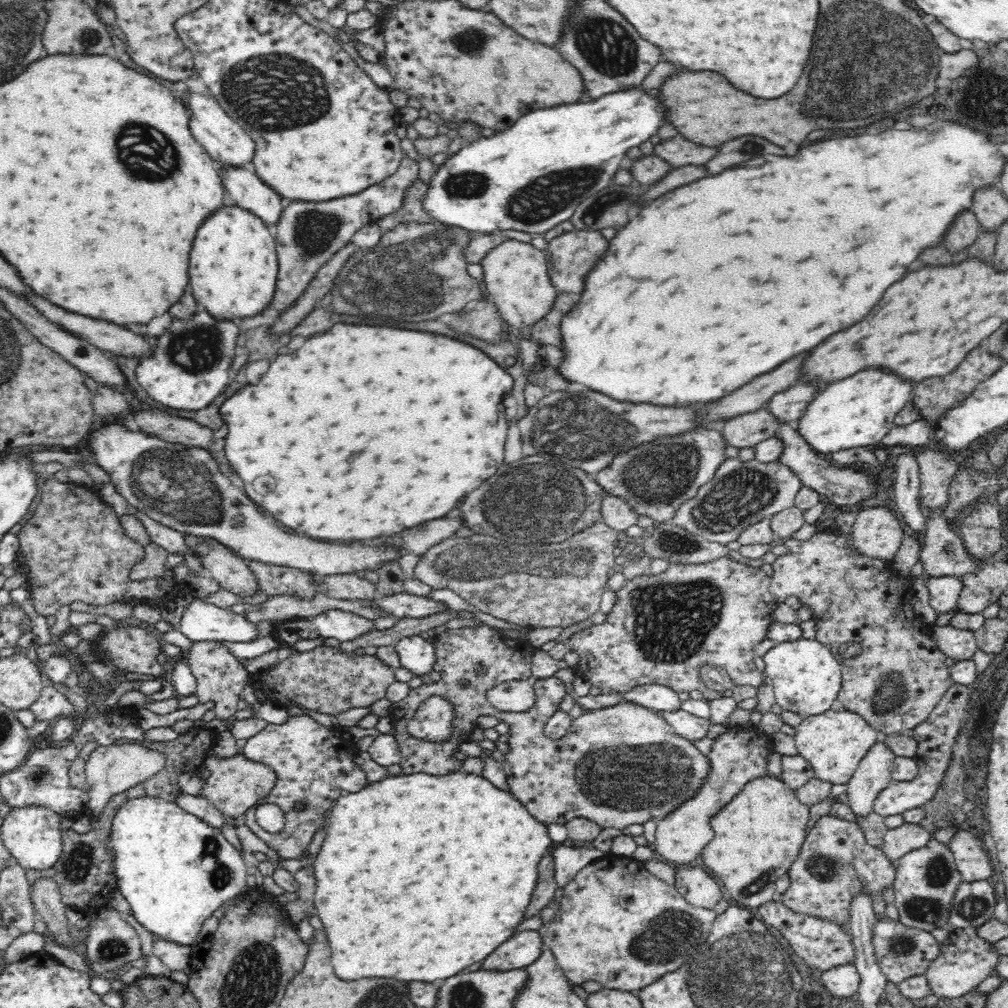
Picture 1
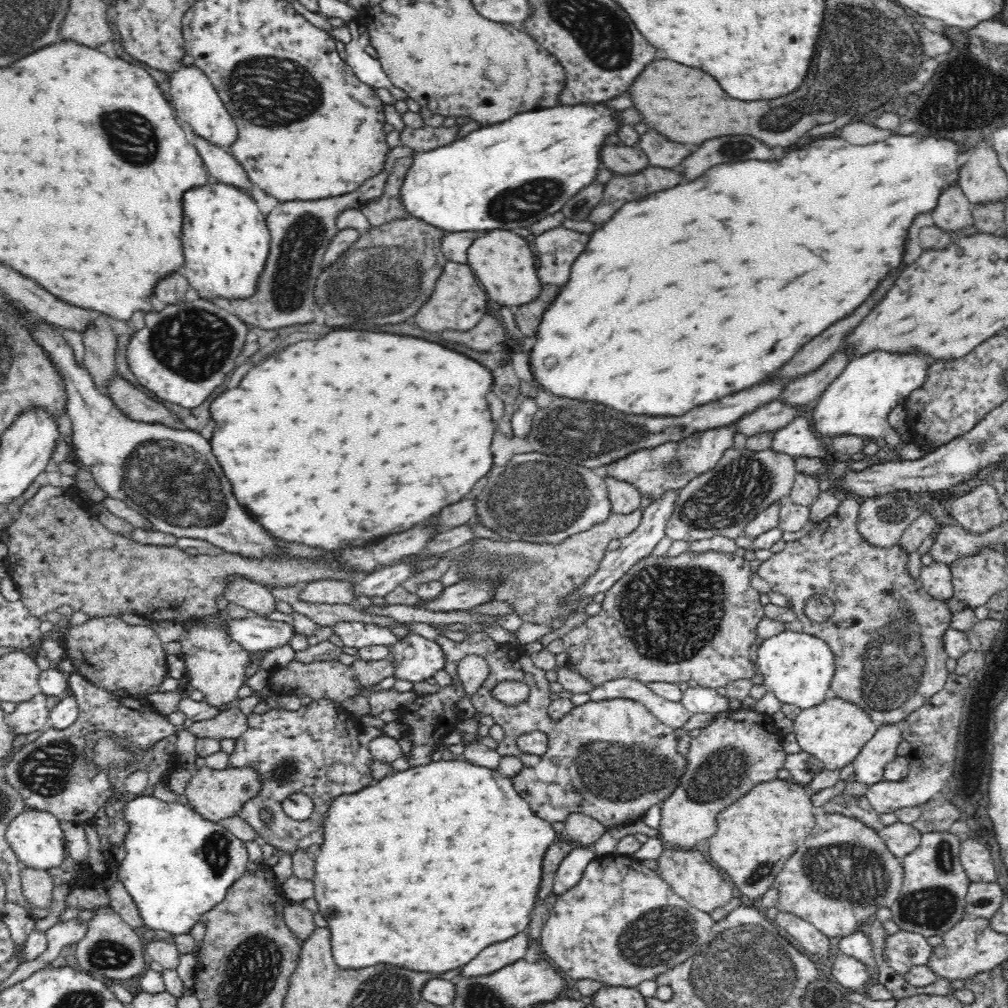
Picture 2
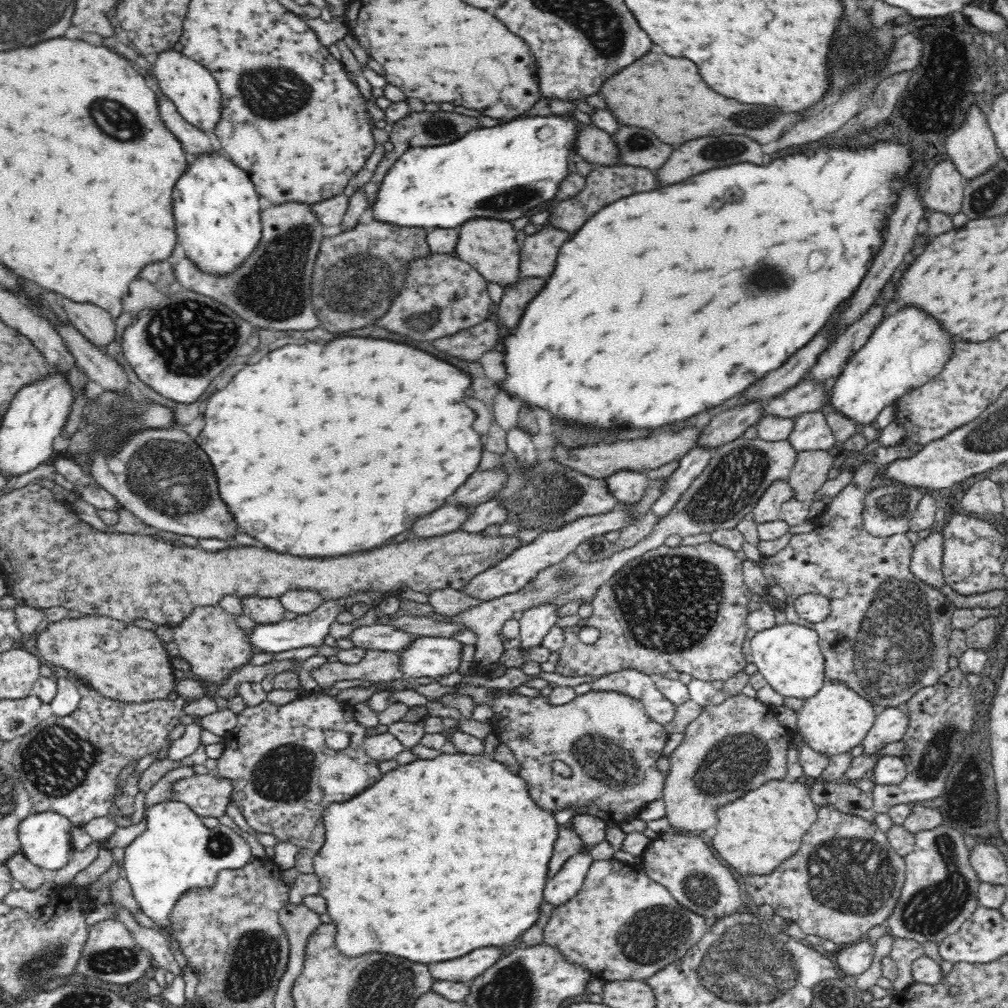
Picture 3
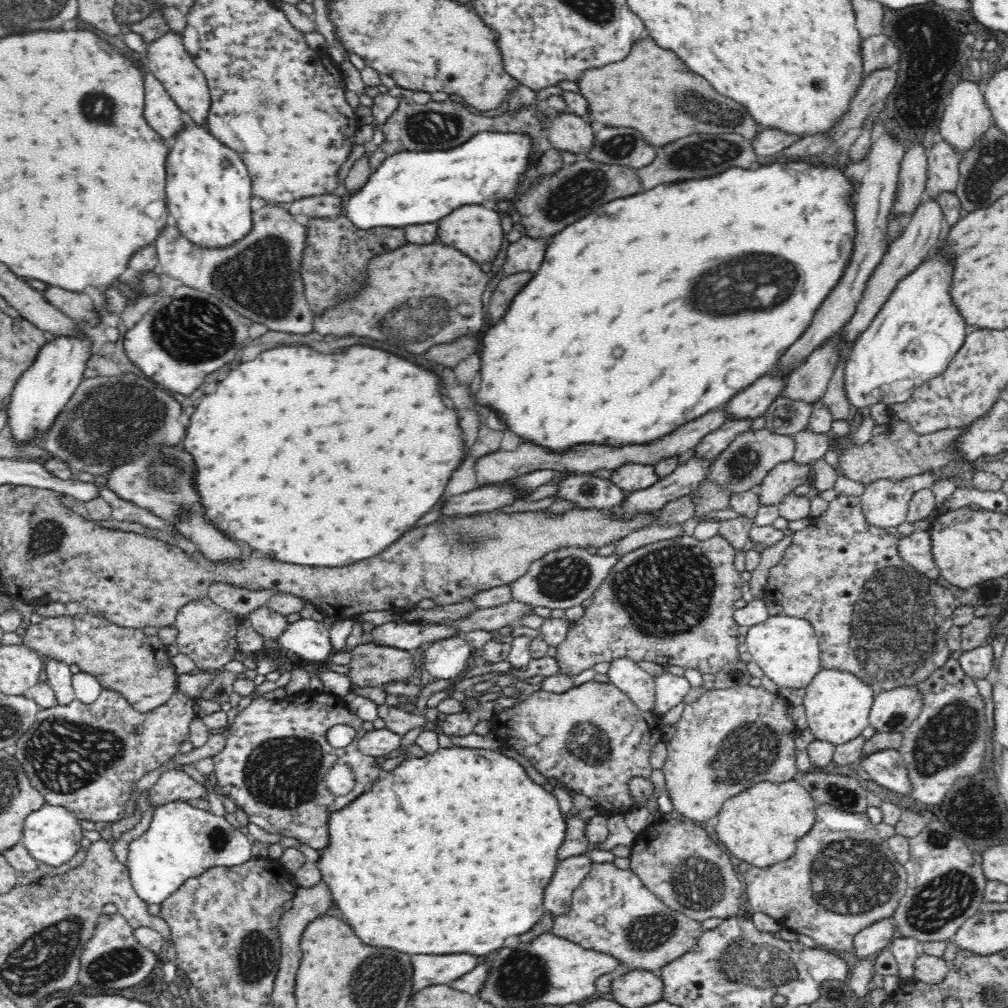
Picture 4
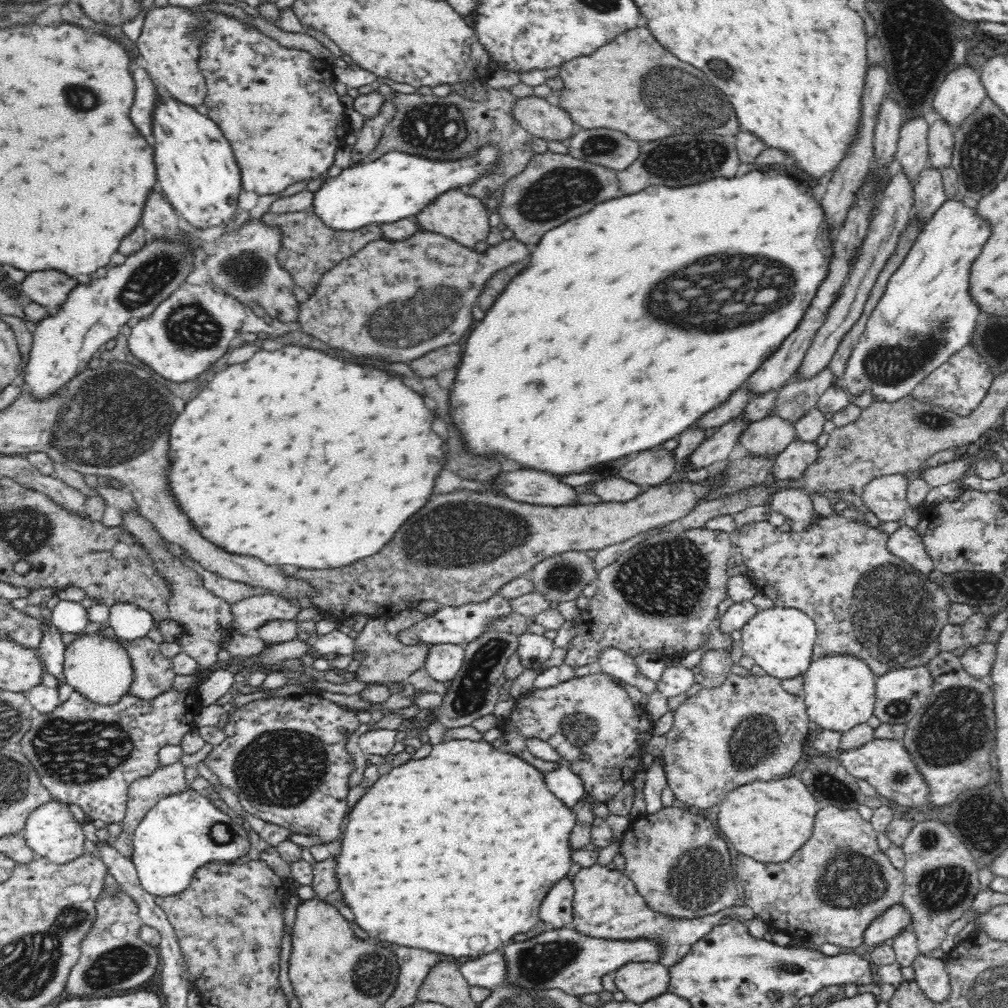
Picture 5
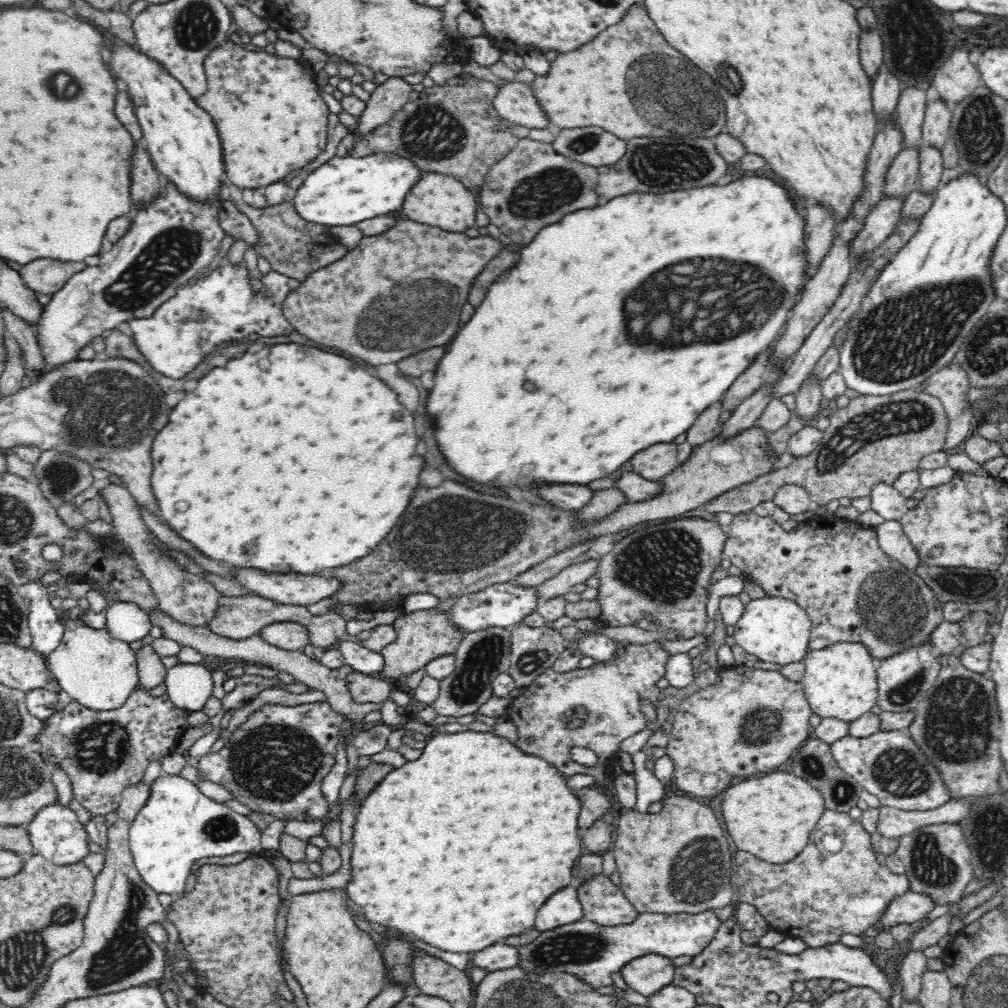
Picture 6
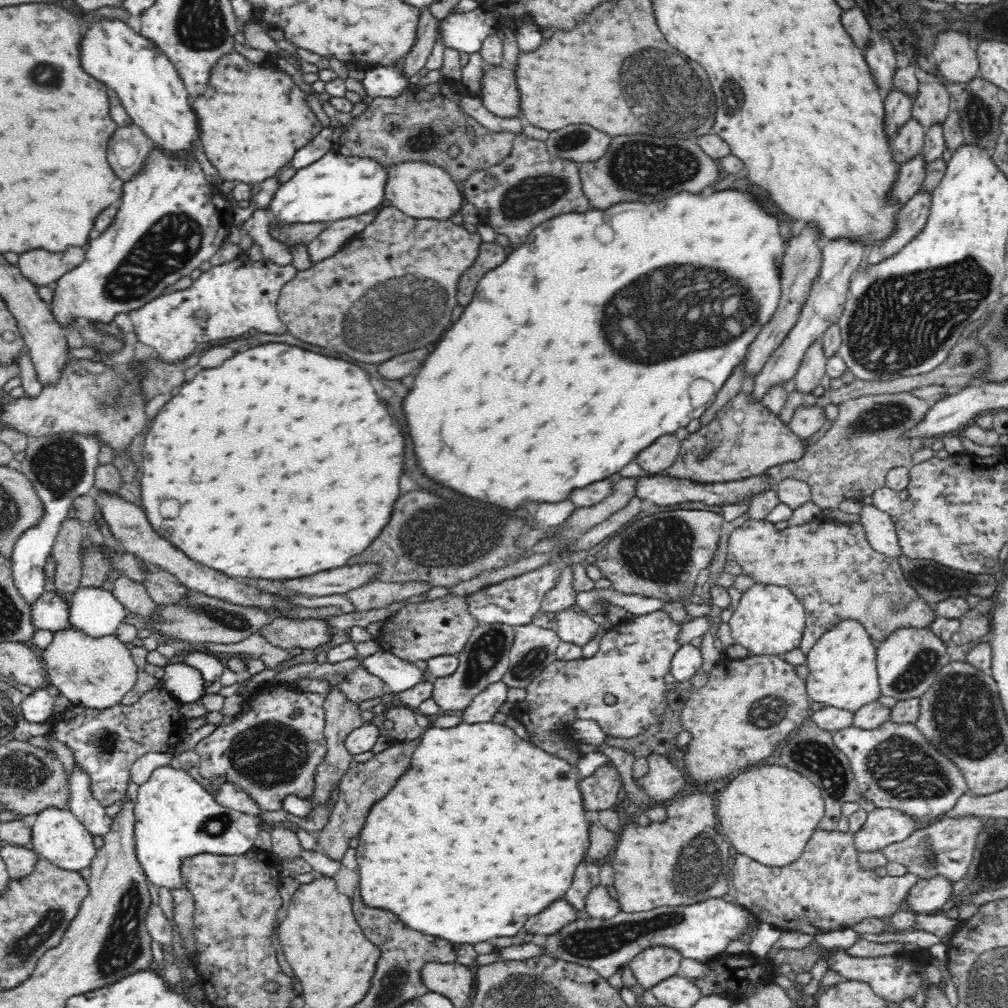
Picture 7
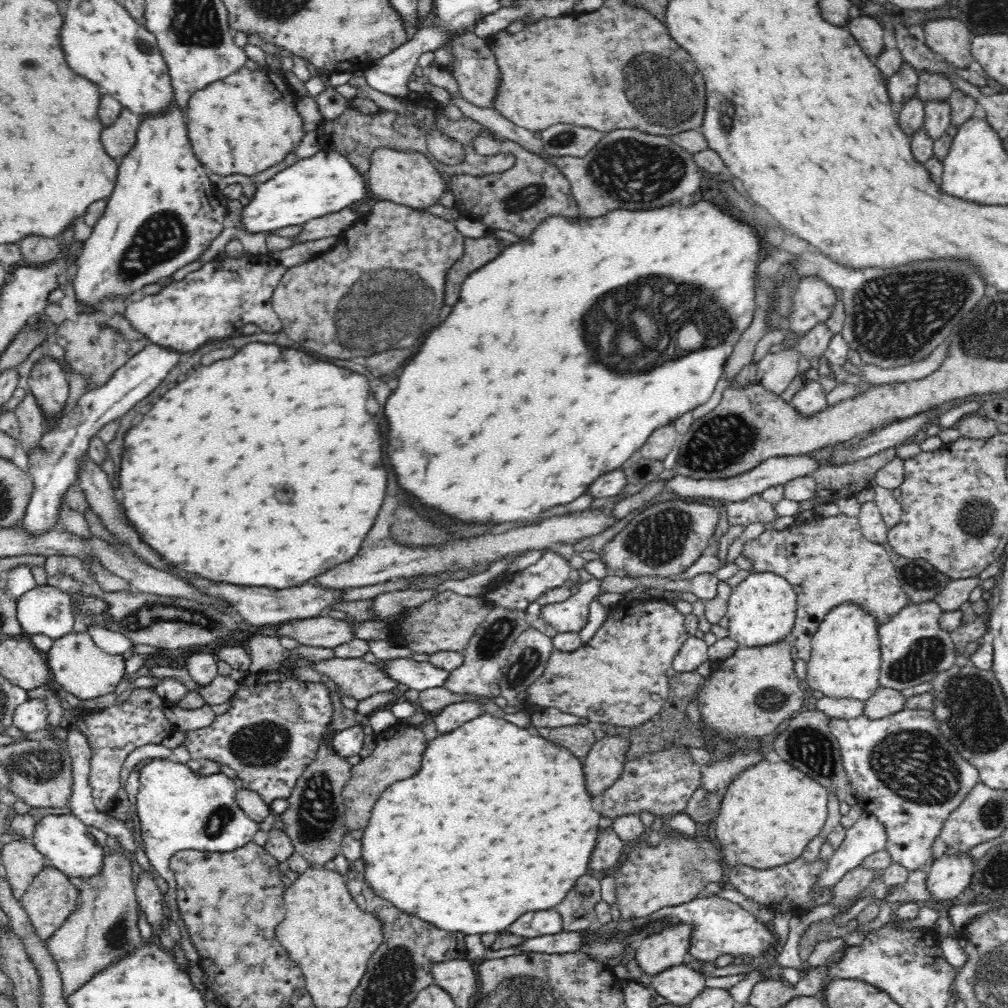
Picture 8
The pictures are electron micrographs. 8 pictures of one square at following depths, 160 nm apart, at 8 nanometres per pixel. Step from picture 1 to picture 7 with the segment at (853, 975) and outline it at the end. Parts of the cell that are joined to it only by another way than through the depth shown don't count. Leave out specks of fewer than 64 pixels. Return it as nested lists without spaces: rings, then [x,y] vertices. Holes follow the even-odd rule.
[[[935,876],[928,880],[920,879],[909,891],[902,908],[912,911],[914,914],[935,914],[944,902],[952,894],[953,881],[946,877]]]

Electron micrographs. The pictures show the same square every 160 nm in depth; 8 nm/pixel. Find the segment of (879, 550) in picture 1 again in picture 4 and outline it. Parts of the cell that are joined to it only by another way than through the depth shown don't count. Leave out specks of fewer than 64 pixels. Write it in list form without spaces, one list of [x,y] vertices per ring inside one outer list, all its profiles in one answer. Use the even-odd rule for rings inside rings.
[[[930,471],[893,481],[878,479],[868,483],[860,497],[866,521],[878,528],[897,528],[907,521],[909,502],[917,490],[931,488]]]

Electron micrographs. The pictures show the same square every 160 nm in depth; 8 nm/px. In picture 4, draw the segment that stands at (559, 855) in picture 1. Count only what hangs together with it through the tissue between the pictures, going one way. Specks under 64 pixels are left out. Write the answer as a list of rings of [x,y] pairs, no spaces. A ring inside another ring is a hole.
[[[580,854],[565,858],[558,864],[558,872],[554,872],[554,876],[552,876],[552,880],[550,880],[550,884],[546,886],[546,892],[544,892],[544,906],[546,906],[546,910],[551,912],[552,915],[560,915],[570,908],[574,890],[586,878],[592,863],[588,855]]]

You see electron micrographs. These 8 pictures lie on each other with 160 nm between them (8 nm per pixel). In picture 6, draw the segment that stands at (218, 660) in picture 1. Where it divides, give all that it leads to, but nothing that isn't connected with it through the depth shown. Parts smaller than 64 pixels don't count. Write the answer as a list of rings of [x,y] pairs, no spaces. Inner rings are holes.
[[[109,482],[101,484],[100,495],[107,502],[111,512],[114,535],[130,550],[137,567],[157,598],[157,608],[174,617],[178,622],[195,627],[206,627],[218,608],[222,595],[204,576],[196,576],[183,570],[172,556],[168,555],[166,544],[162,543],[142,519],[140,507],[123,484]]]

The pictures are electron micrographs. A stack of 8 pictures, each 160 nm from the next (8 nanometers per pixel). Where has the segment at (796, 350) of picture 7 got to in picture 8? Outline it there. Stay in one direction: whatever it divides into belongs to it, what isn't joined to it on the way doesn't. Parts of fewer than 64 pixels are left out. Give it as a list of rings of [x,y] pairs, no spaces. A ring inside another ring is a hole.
[[[816,277],[800,280],[795,292],[795,312],[788,318],[787,327],[792,333],[804,336],[814,323],[826,322],[834,310],[834,288]]]

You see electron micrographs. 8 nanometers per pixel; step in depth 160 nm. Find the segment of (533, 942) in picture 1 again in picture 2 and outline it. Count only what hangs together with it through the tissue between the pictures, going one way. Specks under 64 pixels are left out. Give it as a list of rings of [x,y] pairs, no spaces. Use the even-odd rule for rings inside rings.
[[[520,932],[512,940],[492,944],[490,948],[484,948],[474,962],[466,964],[462,968],[464,976],[484,976],[490,972],[496,972],[506,965],[514,964],[517,960],[524,959],[526,951],[529,949],[531,938],[528,934]]]

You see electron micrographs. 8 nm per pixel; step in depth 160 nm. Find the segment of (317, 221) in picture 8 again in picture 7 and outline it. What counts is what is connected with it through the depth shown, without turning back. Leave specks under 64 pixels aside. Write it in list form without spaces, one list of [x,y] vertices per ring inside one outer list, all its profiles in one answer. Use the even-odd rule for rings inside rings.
[[[366,213],[329,223],[324,232],[306,245],[312,264],[334,256],[354,234],[362,232],[374,219],[374,214]]]

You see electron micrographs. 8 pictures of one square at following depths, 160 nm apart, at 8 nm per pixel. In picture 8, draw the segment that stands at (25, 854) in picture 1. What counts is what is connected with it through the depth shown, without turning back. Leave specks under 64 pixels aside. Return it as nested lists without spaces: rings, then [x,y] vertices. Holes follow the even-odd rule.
[[[50,814],[38,820],[30,842],[45,856],[50,867],[57,868],[70,878],[89,879],[102,872],[106,855],[104,846],[88,830],[72,814]]]

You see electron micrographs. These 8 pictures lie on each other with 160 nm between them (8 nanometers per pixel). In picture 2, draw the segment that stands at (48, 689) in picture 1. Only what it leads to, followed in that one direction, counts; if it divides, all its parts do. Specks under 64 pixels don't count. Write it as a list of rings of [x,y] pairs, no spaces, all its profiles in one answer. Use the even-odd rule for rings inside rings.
[[[37,694],[32,700],[18,703],[16,710],[7,714],[7,723],[17,735],[43,730],[49,722],[50,701],[48,695]]]

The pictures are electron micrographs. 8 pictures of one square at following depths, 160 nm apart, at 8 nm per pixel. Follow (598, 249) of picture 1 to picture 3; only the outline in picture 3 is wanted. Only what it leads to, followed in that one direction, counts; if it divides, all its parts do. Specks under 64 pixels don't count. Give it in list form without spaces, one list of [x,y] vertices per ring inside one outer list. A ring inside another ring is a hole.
[[[550,224],[527,235],[520,249],[521,277],[544,279],[548,282],[556,268],[561,246],[569,240],[569,232]]]

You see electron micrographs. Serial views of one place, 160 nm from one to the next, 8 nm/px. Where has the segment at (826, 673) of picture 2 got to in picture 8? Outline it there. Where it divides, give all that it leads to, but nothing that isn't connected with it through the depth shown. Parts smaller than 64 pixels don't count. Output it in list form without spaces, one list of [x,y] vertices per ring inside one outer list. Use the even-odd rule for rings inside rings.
[[[751,571],[732,588],[726,613],[728,638],[742,647],[762,646],[784,639],[794,624],[796,601],[797,594],[784,577],[772,571]]]

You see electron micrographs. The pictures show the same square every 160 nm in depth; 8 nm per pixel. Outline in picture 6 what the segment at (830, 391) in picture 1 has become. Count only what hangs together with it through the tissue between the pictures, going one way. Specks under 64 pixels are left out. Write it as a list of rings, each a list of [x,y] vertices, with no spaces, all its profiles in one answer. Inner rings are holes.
[[[964,172],[956,180],[948,182],[940,190],[937,190],[932,201],[930,210],[920,218],[921,223],[918,230],[914,232],[914,236],[890,258],[886,268],[883,268],[882,276],[879,276],[878,280],[871,285],[870,292],[867,293],[866,300],[863,300],[858,316],[854,316],[853,323],[847,325],[846,340],[839,350],[839,371],[844,377],[847,388],[856,390],[862,395],[888,396],[895,392],[913,389],[916,385],[928,380],[935,372],[954,360],[962,342],[964,342],[964,336],[988,313],[988,306],[994,302],[994,290],[992,290],[992,280],[990,280],[988,270],[990,270],[990,254],[992,254],[1002,230],[1006,228],[1005,204],[980,177]]]

